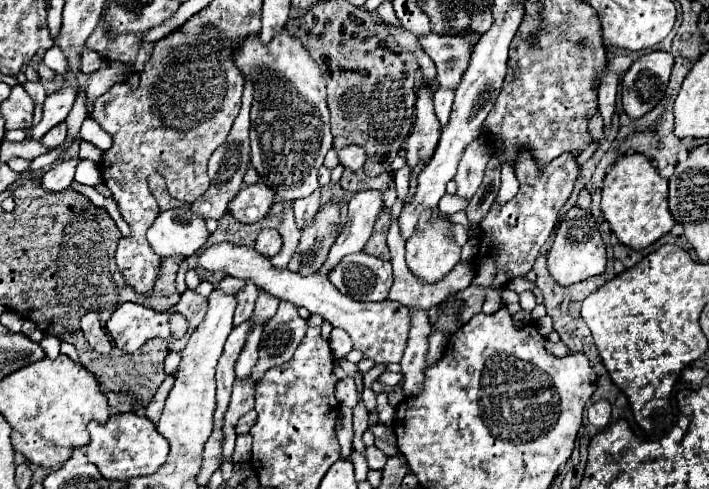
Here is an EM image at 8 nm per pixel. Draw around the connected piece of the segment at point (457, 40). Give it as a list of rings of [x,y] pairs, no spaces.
[[[429,34],[419,38],[423,50],[431,56],[439,72],[439,86],[447,90],[457,90],[467,70],[469,56],[473,52],[471,34],[457,34],[457,36],[439,36]]]

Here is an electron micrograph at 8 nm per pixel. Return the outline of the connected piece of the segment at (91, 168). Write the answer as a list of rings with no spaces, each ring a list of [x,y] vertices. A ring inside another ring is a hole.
[[[79,160],[77,168],[75,168],[75,180],[79,184],[87,184],[87,186],[99,184],[101,182],[99,166],[93,160]]]

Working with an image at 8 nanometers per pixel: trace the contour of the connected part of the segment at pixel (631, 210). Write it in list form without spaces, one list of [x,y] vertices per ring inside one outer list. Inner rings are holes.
[[[641,154],[617,160],[607,172],[601,190],[601,212],[619,242],[633,250],[647,248],[675,226],[675,220],[667,208],[667,180],[661,178],[649,158]]]

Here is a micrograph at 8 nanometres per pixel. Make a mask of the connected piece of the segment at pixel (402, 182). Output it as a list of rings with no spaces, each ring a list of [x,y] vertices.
[[[403,166],[401,170],[397,170],[395,174],[395,186],[397,186],[397,200],[405,202],[407,192],[409,192],[409,168]]]

